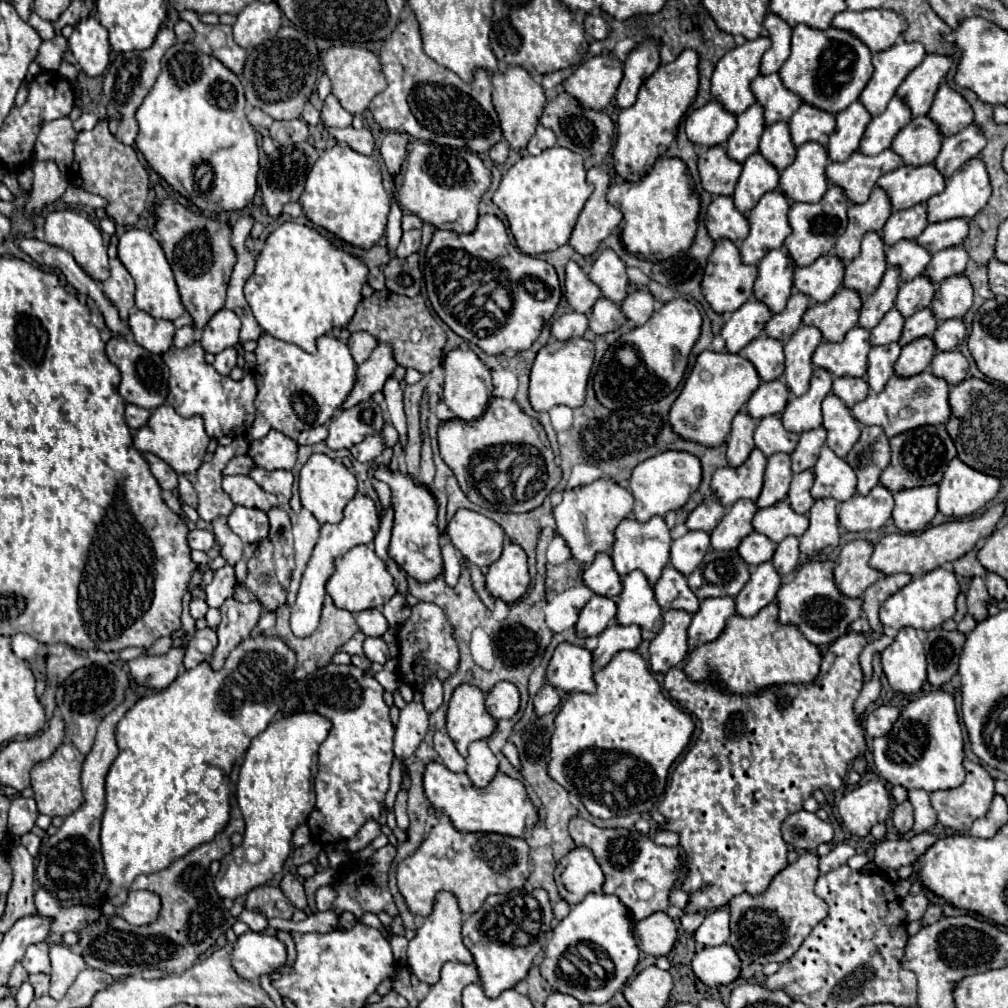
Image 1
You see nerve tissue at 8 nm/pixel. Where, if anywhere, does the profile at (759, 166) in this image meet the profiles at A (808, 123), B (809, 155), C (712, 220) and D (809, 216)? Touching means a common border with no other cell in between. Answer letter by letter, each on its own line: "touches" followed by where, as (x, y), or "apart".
A: apart
B: touches (779, 179)
C: touches (737, 206)
D: apart

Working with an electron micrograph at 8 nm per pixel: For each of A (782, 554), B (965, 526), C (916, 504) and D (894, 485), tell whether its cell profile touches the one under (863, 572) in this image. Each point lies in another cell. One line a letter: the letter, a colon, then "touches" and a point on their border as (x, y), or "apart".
A: apart
B: touches (871, 565)
C: apart
D: apart

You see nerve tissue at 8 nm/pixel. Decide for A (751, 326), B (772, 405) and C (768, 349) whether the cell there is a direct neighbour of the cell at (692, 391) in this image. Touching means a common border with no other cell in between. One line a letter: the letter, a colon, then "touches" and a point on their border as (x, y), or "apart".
A: touches (733, 352)
B: touches (751, 395)
C: touches (753, 365)

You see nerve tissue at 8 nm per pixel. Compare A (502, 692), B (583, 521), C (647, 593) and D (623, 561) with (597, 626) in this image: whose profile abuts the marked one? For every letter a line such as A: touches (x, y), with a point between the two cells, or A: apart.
A: apart
B: apart
C: touches (616, 610)
D: apart

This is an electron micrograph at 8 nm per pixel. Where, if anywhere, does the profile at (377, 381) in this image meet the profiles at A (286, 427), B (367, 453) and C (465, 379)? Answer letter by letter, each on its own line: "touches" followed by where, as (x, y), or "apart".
A: touches (352, 389)
B: apart
C: apart

